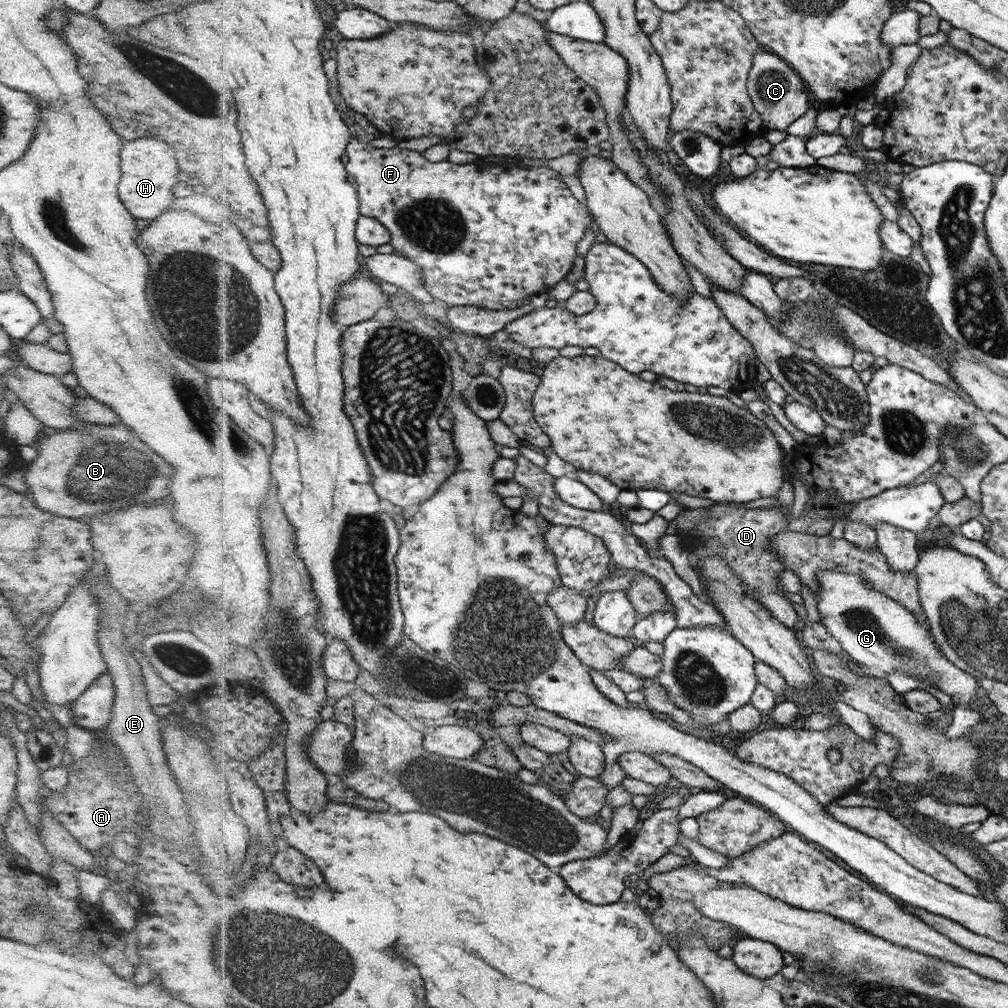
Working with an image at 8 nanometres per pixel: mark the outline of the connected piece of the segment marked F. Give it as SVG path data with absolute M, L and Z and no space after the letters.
M354 137L347 151L346 168L350 175L356 179L356 190L360 196L360 214L377 218L383 222L393 234L392 245L405 257L422 266L427 287L433 292L435 298L446 302L449 306L477 306L490 310L512 310L516 308L518 302L538 294L538 292L550 292L550 288L560 282L566 274L570 274L574 266L574 256L578 250L578 242L586 234L586 230L591 228L592 220L588 215L587 208L584 208L572 192L566 188L566 184L560 182L558 172L551 170L547 166L539 168L514 166L478 166L474 163L465 165L455 164L450 161L430 162L424 154L412 152L412 150L402 150L402 148L374 148L372 144L366 144L356 140Z

